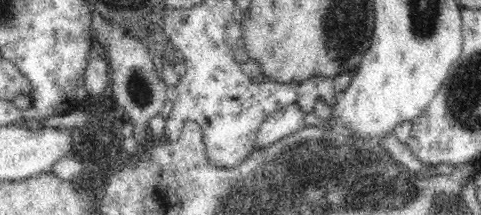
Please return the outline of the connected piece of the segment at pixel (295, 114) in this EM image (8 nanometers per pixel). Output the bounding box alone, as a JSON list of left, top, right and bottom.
[255,104,305,148]

